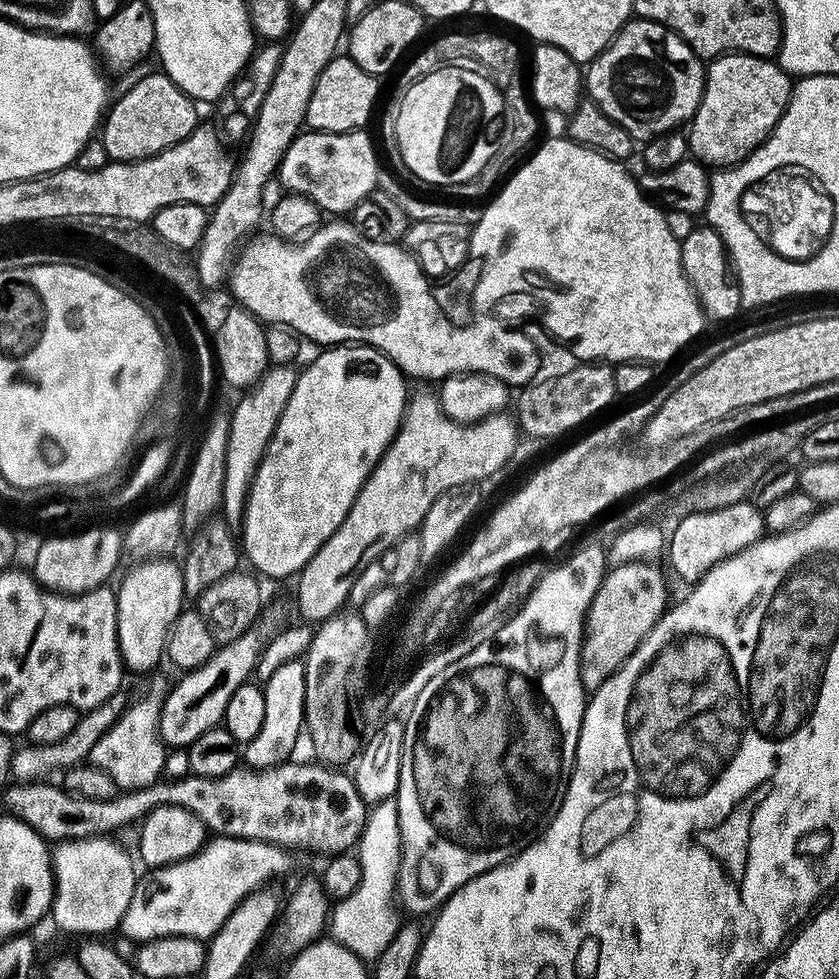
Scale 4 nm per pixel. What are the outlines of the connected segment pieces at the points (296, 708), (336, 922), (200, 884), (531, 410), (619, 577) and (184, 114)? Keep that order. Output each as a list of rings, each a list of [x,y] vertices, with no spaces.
[[[293,658],[285,660],[278,670],[274,670],[272,677],[263,685],[266,698],[266,718],[262,722],[262,730],[254,739],[245,743],[247,765],[255,769],[263,769],[287,761],[298,742],[298,736],[302,734],[304,724],[304,695],[309,677],[304,676],[303,659]]]
[[[384,800],[369,811],[356,852],[360,864],[360,881],[352,894],[333,905],[329,913],[328,934],[361,961],[374,962],[388,947],[400,927],[399,921],[396,922],[390,912],[389,904],[402,855],[399,812],[392,800]]]
[[[227,836],[211,840],[193,855],[145,871],[137,879],[120,922],[121,934],[138,944],[172,936],[206,942],[245,897],[269,883],[274,874],[286,873],[292,864],[291,853],[283,846]]]
[[[581,362],[560,376],[549,375],[539,382],[529,382],[519,392],[515,416],[519,431],[523,435],[525,432],[528,436],[537,436],[540,440],[560,436],[586,423],[618,396],[615,371],[604,362]]]
[[[637,562],[634,564],[618,564],[607,569],[593,601],[590,602],[588,612],[583,621],[583,640],[580,650],[580,681],[585,693],[596,692],[606,678],[610,678],[621,666],[631,658],[636,647],[650,634],[653,626],[660,621],[669,607],[668,584],[664,576],[655,568],[652,562]]]
[[[155,71],[142,77],[137,84],[130,85],[117,100],[115,97],[111,101],[102,120],[104,152],[109,161],[144,160],[182,142],[197,128],[197,105],[163,71]]]

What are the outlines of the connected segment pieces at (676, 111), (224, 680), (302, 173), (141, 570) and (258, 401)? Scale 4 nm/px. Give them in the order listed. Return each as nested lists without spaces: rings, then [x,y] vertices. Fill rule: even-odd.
[[[632,18],[587,65],[586,92],[611,120],[632,135],[633,141],[647,142],[663,132],[675,132],[691,121],[704,93],[705,71],[705,61],[694,54],[692,47],[678,33],[653,20]]]
[[[228,642],[223,646],[217,647],[216,651],[213,652],[212,656],[207,660],[202,666],[198,666],[197,668],[193,668],[191,670],[185,671],[183,673],[184,676],[181,678],[177,684],[173,683],[171,687],[168,689],[168,696],[164,699],[164,705],[162,706],[162,710],[160,711],[160,738],[164,741],[165,745],[169,749],[172,750],[184,750],[187,749],[188,745],[194,743],[198,738],[202,738],[202,734],[206,734],[206,730],[210,730],[211,728],[217,727],[224,719],[224,711],[226,710],[226,702],[230,702],[230,698],[234,695],[234,690],[238,690],[238,686],[242,686],[246,683],[246,676],[240,669],[240,659],[238,656],[241,653],[241,645],[236,642]]]
[[[364,130],[355,132],[301,131],[300,135],[294,137],[292,145],[282,158],[278,169],[278,184],[280,180],[285,193],[313,200],[320,207],[321,213],[351,213],[377,191],[382,171],[382,165],[376,161],[376,148],[372,145],[368,134]]]
[[[153,558],[142,560],[131,565],[132,568],[124,576],[120,588],[115,589],[116,609],[118,610],[118,646],[120,647],[120,659],[129,673],[144,672],[148,674],[159,660],[163,661],[168,646],[168,632],[172,624],[179,618],[182,609],[185,607],[186,597],[182,586],[182,574],[180,564],[171,564],[168,558]]]
[[[277,364],[265,368],[260,379],[243,393],[244,396],[236,404],[236,409],[231,409],[228,421],[228,445],[226,446],[226,478],[224,479],[224,499],[222,501],[222,516],[229,525],[236,526],[243,521],[244,506],[248,502],[248,490],[252,487],[252,480],[256,477],[256,467],[264,461],[264,451],[268,448],[270,438],[282,418],[282,410],[286,410],[286,402],[296,385],[298,375],[295,367],[286,364]]]

